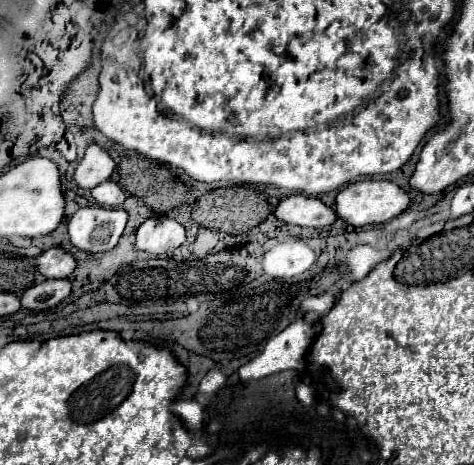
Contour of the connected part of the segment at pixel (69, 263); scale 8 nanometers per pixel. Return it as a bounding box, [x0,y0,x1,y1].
[37,248,75,280]

